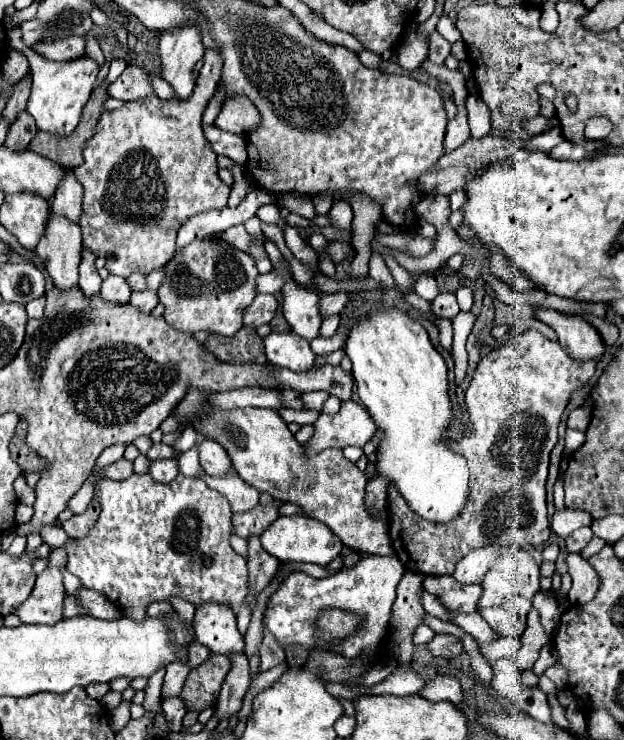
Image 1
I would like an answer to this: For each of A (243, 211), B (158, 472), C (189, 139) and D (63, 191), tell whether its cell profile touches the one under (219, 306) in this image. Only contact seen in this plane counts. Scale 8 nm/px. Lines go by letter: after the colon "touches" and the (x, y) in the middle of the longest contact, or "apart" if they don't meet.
A: touches (191, 243)
B: apart
C: touches (171, 259)
D: apart

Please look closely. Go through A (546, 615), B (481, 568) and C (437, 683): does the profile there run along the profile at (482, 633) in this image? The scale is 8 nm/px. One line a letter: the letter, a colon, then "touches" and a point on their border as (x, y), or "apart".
A: apart
B: apart
C: apart

